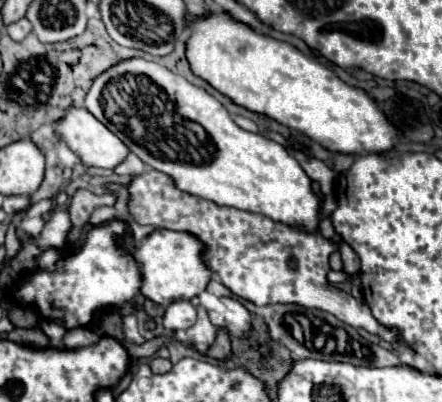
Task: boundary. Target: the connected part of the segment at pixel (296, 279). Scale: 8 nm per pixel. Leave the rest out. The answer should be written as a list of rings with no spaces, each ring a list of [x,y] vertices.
[[[155,169],[137,175],[129,185],[129,195],[129,213],[139,225],[153,225],[157,229],[187,231],[197,235],[205,243],[203,257],[209,269],[217,273],[221,283],[237,297],[255,305],[295,303],[307,309],[321,309],[333,313],[351,327],[361,327],[381,337],[399,353],[413,353],[409,345],[401,341],[401,333],[397,333],[397,329],[385,329],[385,325],[373,317],[365,301],[349,297],[327,281],[329,255],[339,249],[339,243],[327,241],[319,233],[291,229],[259,213],[249,213],[235,207],[219,207],[213,205],[213,201],[181,193],[181,189],[177,189],[177,185],[173,185],[165,173]]]

